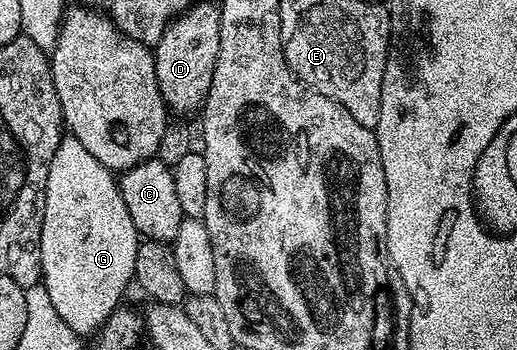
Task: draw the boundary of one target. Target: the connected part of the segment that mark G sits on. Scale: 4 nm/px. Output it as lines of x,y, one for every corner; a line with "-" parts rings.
64,136
59,139
59,147
52,158
48,172
47,195
41,224
41,283
48,289
53,306
60,312
67,310
119,309
124,301
123,293
127,285
132,285
135,277
135,261
141,236
125,208
125,200
119,191
116,175
106,170
94,156
86,150
81,140

